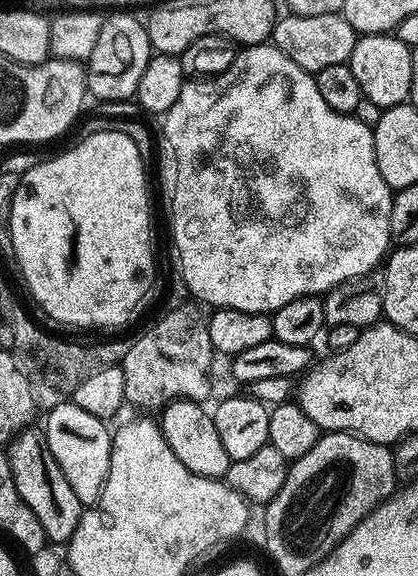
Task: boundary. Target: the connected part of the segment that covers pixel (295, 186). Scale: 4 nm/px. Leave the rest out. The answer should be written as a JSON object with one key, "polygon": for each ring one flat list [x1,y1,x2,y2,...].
{"polygon":[[271,43,241,48,234,63,217,77,185,80,178,103,163,114,164,141,172,152,176,164,176,182,172,185,172,206,168,209,168,221,172,224,172,245,180,260,179,280,193,298,205,301,212,309,233,309,251,313,267,313,286,307,299,297,315,297,327,294,329,289,373,272,385,260,390,249,390,207,394,190,382,179,374,155,372,127,362,123,355,115,339,113,326,107,326,101,318,92,315,76,308,73,294,59]]}

